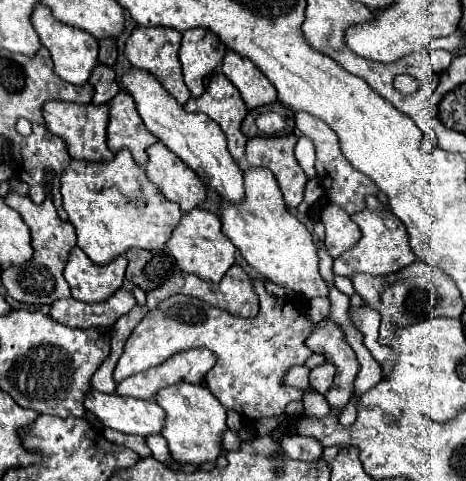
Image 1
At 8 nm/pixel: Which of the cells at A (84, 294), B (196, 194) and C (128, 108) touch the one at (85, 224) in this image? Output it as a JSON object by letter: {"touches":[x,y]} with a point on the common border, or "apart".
{"A":{"touches":[95,262]},"B":{"touches":[162,190]},"C":{"touches":[131,156]}}

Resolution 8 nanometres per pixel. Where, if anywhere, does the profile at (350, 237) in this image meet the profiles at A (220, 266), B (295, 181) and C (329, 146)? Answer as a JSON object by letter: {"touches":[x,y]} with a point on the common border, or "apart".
{"A":"apart","B":"apart","C":{"touches":[340,206]}}

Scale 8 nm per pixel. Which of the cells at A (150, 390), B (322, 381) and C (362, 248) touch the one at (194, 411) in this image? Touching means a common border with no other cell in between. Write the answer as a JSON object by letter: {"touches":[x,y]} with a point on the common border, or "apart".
{"A":{"touches":[174,384]},"B":"apart","C":"apart"}

